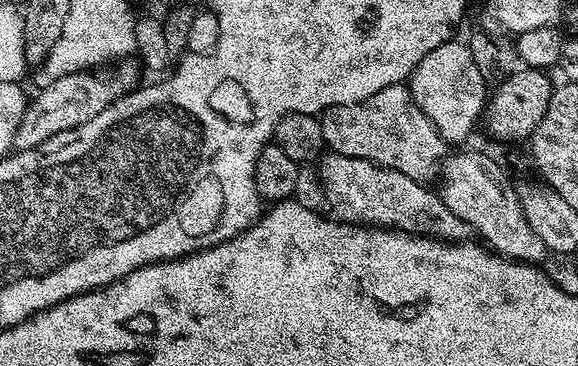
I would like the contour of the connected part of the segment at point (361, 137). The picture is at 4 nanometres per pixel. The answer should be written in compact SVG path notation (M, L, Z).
M401 83L388 85L359 103L329 107L320 118L326 147L333 154L367 159L396 169L404 177L430 181L448 154L448 144L440 137L436 125L416 105L409 86Z

